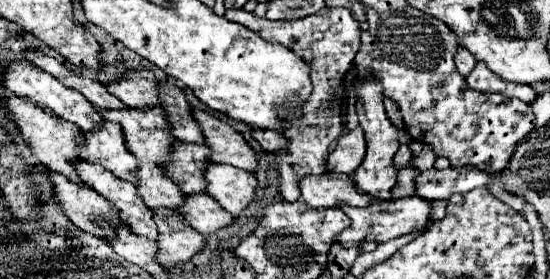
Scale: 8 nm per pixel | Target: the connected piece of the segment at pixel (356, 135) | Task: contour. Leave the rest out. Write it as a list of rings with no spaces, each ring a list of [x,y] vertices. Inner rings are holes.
[[[355,127],[341,135],[337,147],[327,157],[327,171],[353,173],[365,157],[365,139],[361,127]]]

